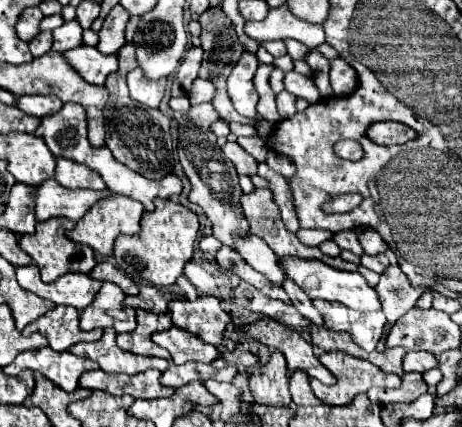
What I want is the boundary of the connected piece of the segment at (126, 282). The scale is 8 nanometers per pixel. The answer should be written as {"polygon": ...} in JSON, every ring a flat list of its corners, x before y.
{"polygon":[[107,261,97,263,95,269,89,273,89,277,99,279,99,281,111,281,111,283,119,285,125,291,125,295,139,295,139,287,133,283,133,279,127,277,125,273,121,273,117,267,113,267]]}

